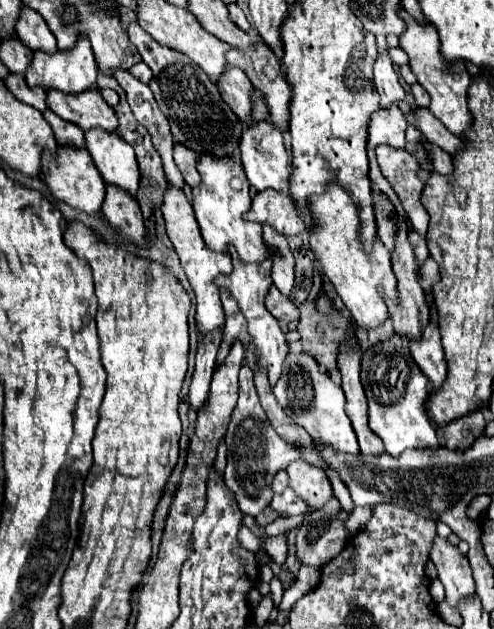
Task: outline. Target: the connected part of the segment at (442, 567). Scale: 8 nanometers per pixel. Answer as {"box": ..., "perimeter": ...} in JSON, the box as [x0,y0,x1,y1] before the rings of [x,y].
{"box":[430,535,474,607],"perimeter":[[[440,535],[434,537],[430,549],[430,561],[438,569],[438,579],[446,589],[446,601],[456,607],[462,597],[474,595],[474,579],[468,557],[458,551],[458,547],[450,545],[448,539]]]}

